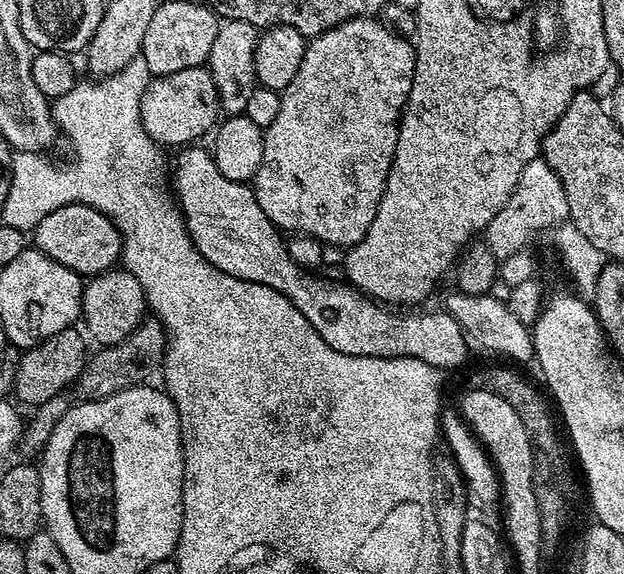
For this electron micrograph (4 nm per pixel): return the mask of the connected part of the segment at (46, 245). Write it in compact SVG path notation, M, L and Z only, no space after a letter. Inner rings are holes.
M63 204L58 210L50 210L42 222L34 229L35 248L46 258L54 258L54 262L62 262L70 270L74 270L81 278L99 276L101 272L110 272L117 267L120 255L120 231L98 210L88 204Z

